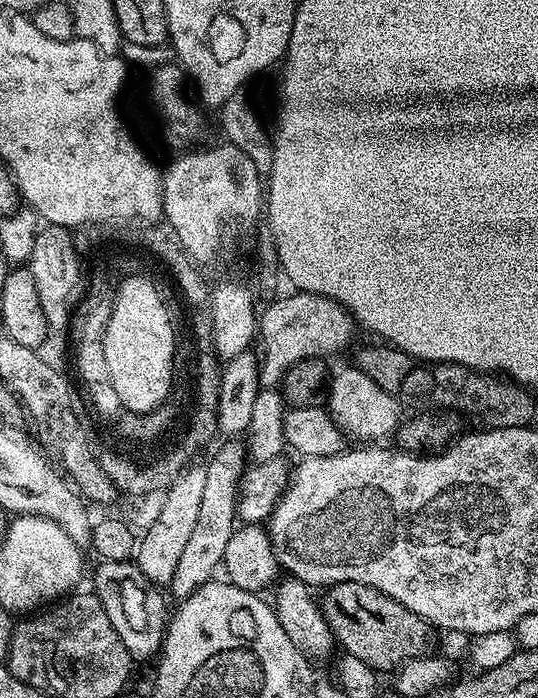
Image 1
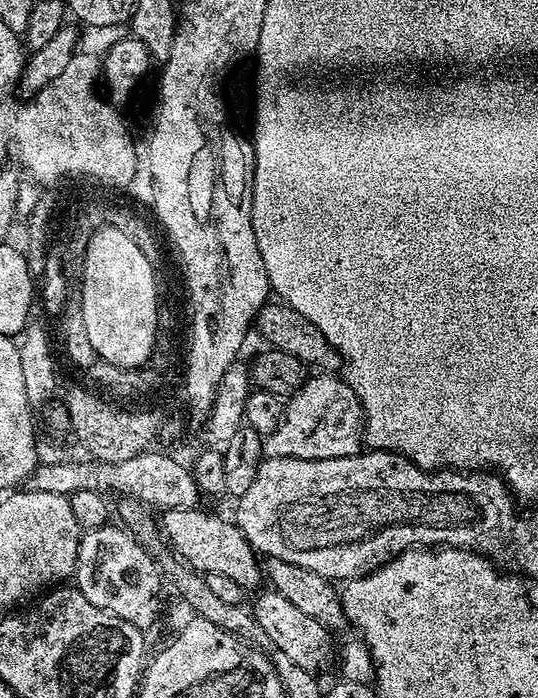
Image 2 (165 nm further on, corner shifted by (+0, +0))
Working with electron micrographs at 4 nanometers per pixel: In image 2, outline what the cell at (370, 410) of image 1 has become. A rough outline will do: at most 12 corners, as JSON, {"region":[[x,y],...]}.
{"region":[[312,374],[263,437],[267,458],[357,455],[364,408],[347,380]]}

